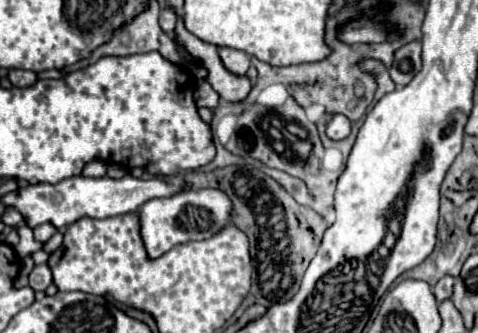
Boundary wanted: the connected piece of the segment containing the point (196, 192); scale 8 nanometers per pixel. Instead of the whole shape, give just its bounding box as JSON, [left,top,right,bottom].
[137,189,231,259]

